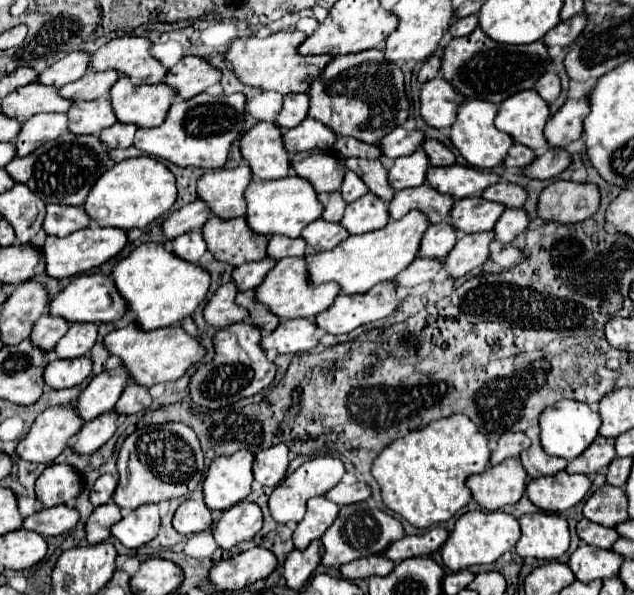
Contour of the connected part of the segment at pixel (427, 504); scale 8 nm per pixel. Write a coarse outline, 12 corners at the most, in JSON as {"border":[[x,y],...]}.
{"border":[[463,414],[389,444],[371,474],[415,528],[471,500],[487,438]]}

